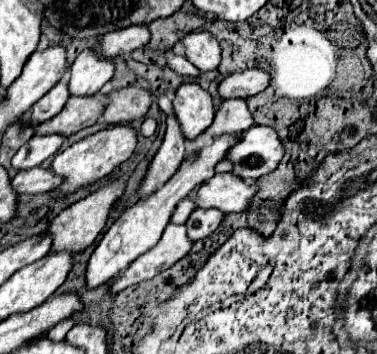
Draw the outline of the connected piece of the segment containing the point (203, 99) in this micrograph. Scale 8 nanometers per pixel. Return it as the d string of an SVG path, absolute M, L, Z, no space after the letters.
M182 82L174 96L174 112L186 138L196 138L214 120L212 96L196 82Z

